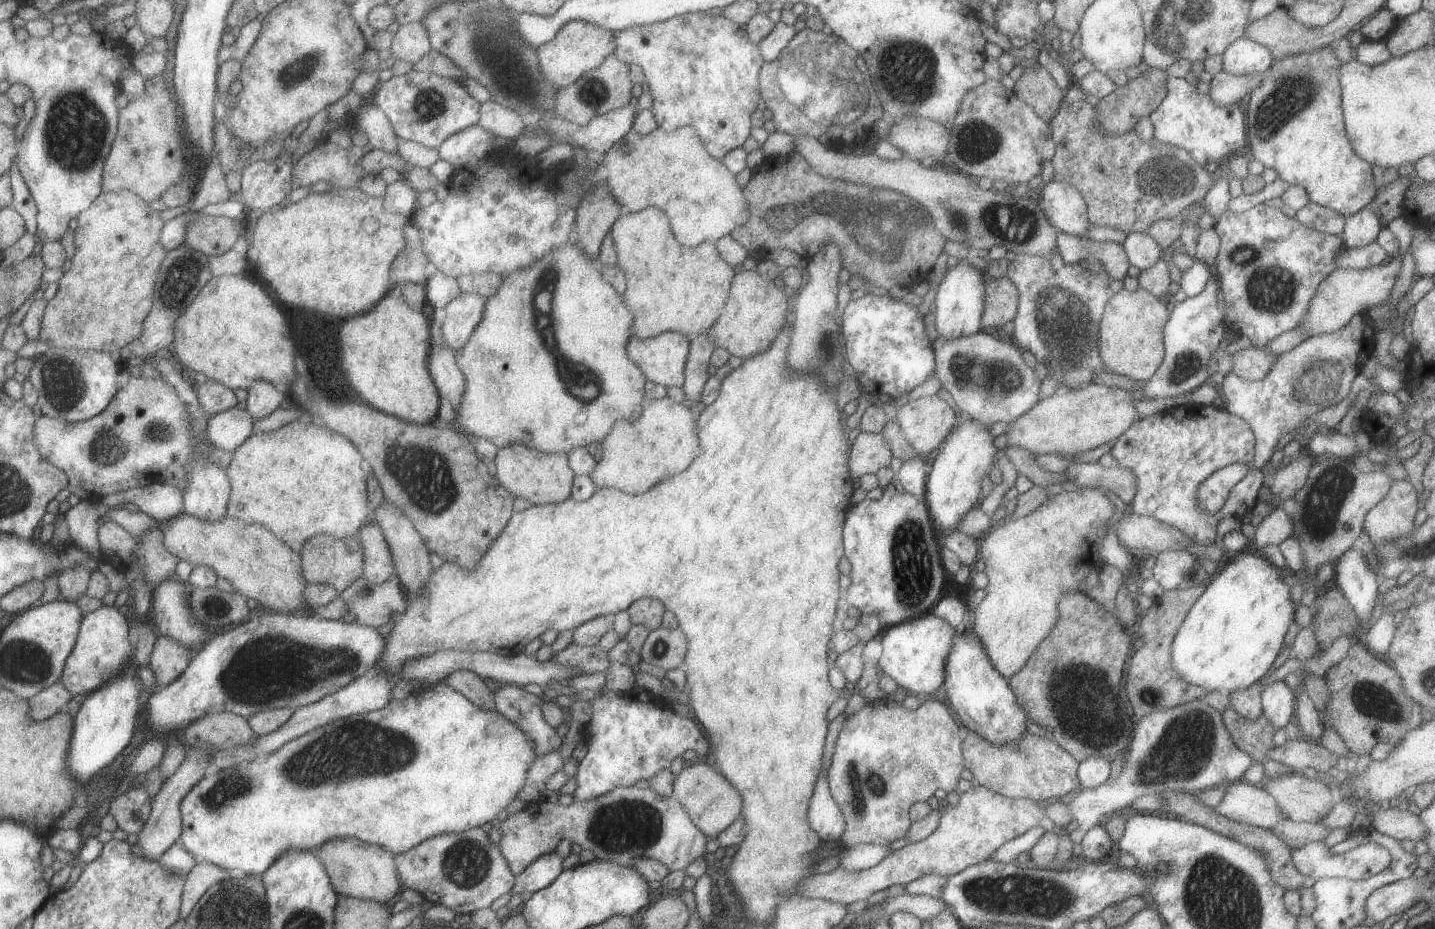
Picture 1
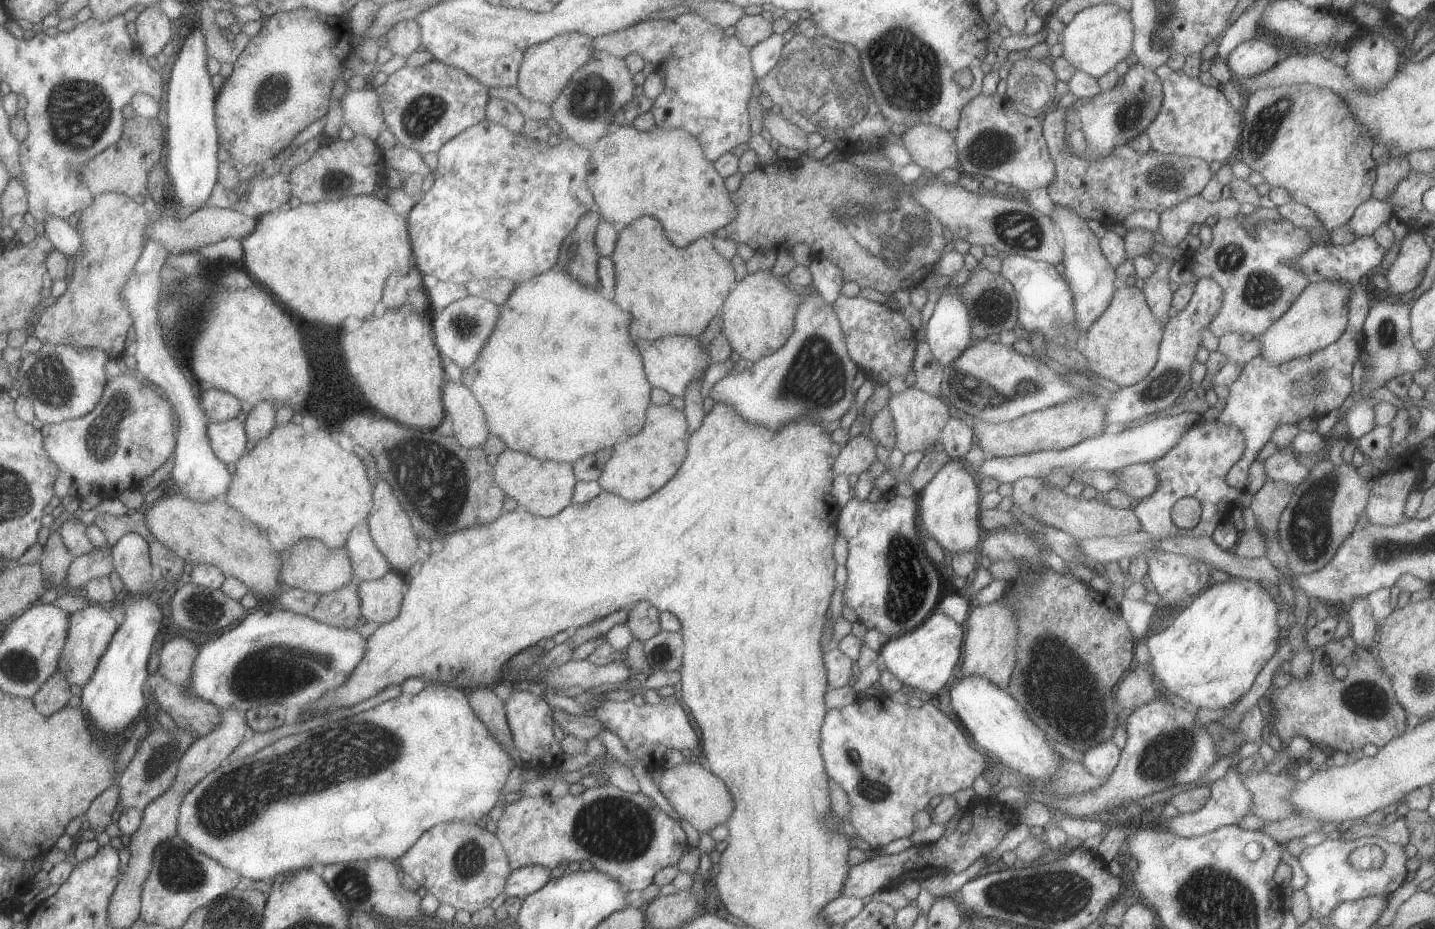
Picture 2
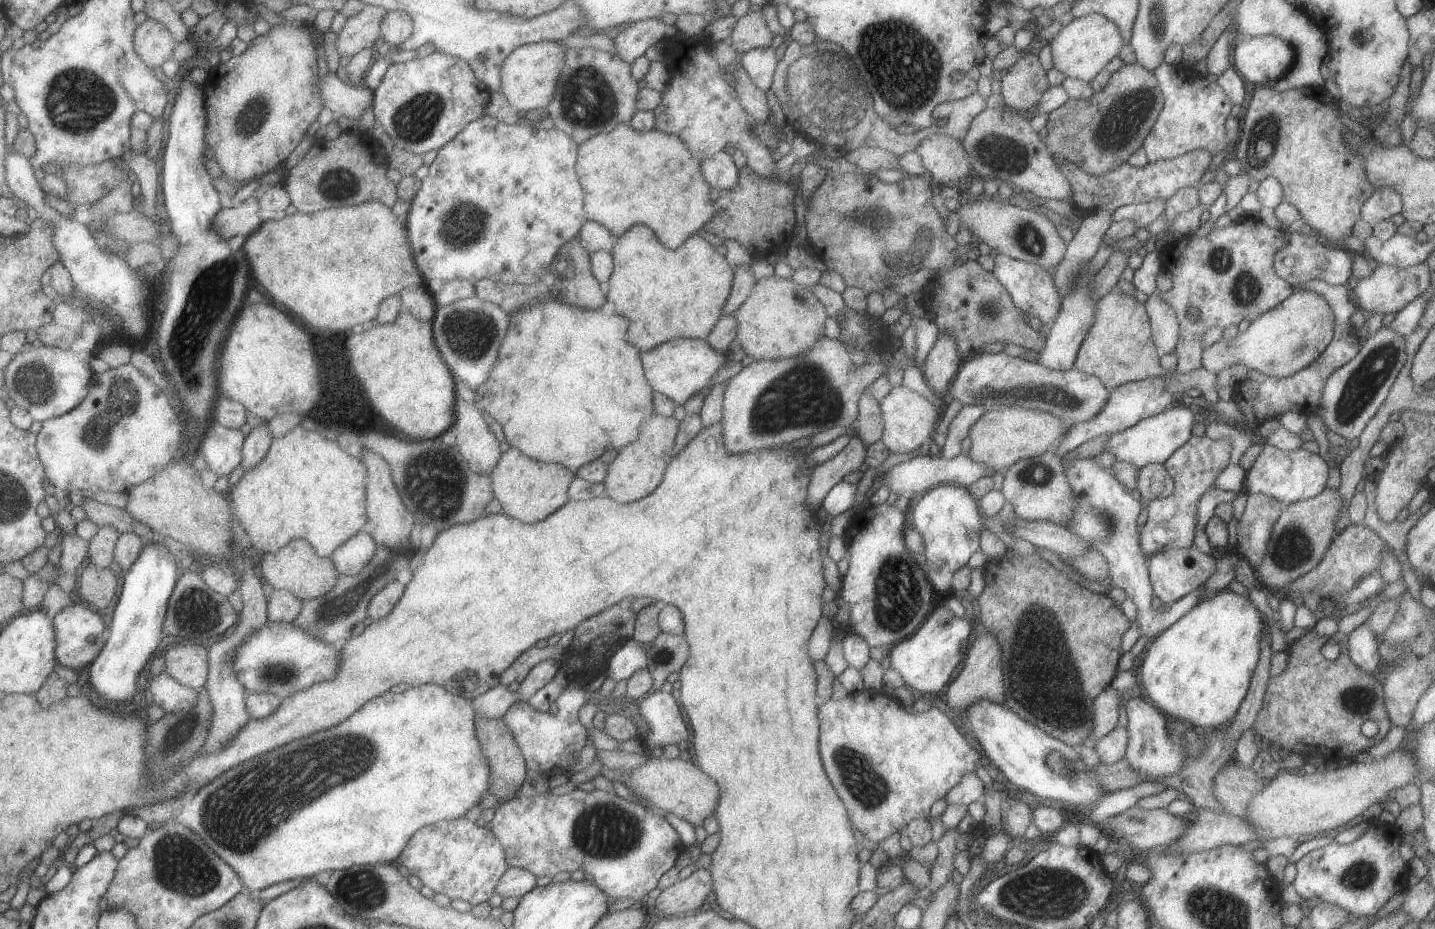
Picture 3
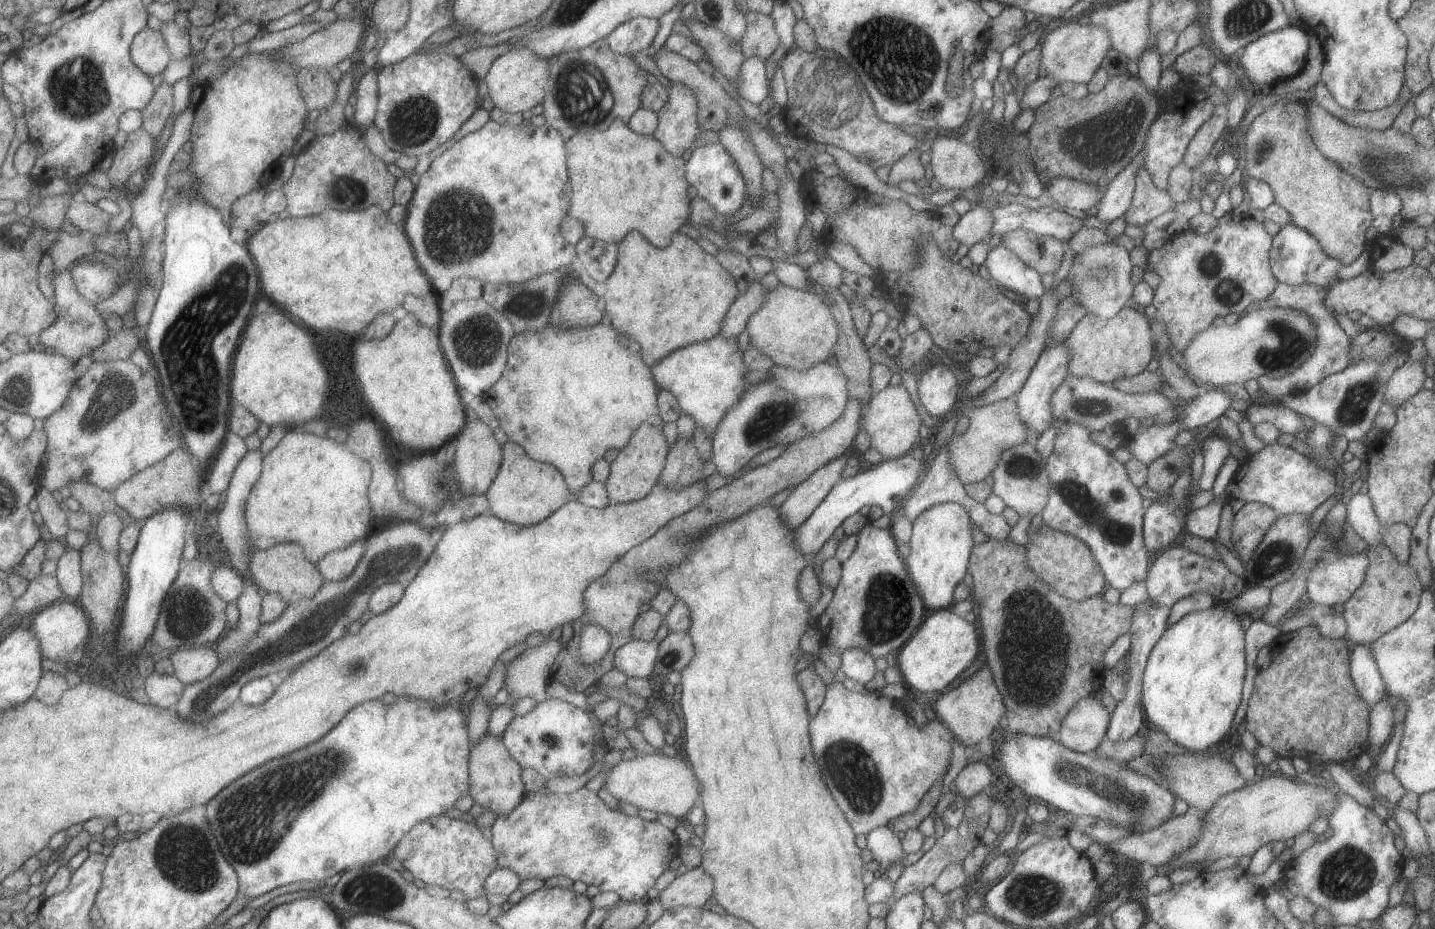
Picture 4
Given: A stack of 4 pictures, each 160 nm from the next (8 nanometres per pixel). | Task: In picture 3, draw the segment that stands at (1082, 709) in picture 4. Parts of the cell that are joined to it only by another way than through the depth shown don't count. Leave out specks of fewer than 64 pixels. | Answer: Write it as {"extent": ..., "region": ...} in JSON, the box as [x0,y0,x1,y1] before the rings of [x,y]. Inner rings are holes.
{"extent":[1087,685,1126,746],"region":[[[1107,685],[1095,698],[1092,704],[1093,730],[1087,745],[1093,746],[1094,742],[1105,734],[1111,732],[1117,725],[1117,709],[1119,703],[1124,702],[1126,694],[1111,685]]]}

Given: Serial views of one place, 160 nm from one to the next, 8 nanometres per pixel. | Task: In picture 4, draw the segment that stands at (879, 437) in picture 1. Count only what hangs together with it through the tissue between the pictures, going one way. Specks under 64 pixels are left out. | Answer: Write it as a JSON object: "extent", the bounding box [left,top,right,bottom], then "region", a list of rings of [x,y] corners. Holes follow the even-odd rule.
{"extent":[780,455,847,529],"region":[[[841,455],[817,468],[795,486],[793,492],[780,504],[782,521],[790,529],[802,525],[827,496],[831,487],[841,479],[841,472],[847,466],[845,459]]]}

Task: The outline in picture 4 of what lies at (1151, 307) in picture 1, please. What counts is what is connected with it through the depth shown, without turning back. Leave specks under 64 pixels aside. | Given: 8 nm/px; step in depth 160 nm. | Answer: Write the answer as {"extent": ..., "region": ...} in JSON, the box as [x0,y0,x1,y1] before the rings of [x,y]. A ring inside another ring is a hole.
{"extent":[1064,306,1155,385],"region":[[[1128,306],[1121,307],[1108,319],[1102,319],[1093,313],[1085,313],[1069,332],[1064,343],[1070,350],[1069,374],[1089,377],[1108,385],[1117,379],[1139,374],[1145,370],[1149,360],[1155,357],[1146,317]]]}

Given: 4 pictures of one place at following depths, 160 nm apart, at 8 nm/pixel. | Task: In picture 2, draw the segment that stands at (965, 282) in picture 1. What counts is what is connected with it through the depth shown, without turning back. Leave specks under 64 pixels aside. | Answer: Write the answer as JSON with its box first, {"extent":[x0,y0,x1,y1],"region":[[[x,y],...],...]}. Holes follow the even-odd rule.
{"extent":[925,286,973,368],"region":[[[957,286],[943,288],[940,295],[925,324],[925,340],[935,362],[945,368],[973,342],[969,316],[961,296],[957,294]]]}

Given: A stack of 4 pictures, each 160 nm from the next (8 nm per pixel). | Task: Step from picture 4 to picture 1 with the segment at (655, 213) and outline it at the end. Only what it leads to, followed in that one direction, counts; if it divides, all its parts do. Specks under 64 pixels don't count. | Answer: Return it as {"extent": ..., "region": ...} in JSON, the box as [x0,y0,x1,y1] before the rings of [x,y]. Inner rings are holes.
{"extent":[598,126,750,246],"region":[[[682,126],[675,132],[663,132],[655,127],[653,132],[640,135],[629,129],[609,150],[598,158],[600,164],[607,170],[605,184],[610,195],[619,202],[621,212],[637,212],[645,206],[655,206],[669,216],[669,224],[673,236],[681,246],[697,246],[705,240],[715,242],[721,236],[729,235],[737,227],[745,224],[750,217],[749,205],[742,193],[742,188],[737,185],[735,175],[727,168],[721,166],[719,160],[711,158],[696,130],[691,126]]]}

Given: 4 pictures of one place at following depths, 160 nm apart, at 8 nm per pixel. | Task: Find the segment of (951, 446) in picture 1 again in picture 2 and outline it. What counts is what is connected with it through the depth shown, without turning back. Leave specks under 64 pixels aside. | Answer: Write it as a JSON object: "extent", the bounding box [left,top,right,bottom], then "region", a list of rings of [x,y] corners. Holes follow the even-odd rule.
{"extent":[917,459,980,552],"region":[[[950,459],[917,495],[917,518],[923,528],[947,552],[971,552],[979,540],[980,494],[975,475],[962,459]]]}

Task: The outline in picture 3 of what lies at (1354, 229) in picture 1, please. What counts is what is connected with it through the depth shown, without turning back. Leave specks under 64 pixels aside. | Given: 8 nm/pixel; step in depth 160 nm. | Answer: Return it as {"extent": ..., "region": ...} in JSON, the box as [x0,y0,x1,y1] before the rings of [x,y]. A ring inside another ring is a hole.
{"extent":[1360,188,1402,227],"region":[[[1392,188],[1375,189],[1361,205],[1360,219],[1371,227],[1382,220],[1389,219],[1402,209],[1399,194]]]}

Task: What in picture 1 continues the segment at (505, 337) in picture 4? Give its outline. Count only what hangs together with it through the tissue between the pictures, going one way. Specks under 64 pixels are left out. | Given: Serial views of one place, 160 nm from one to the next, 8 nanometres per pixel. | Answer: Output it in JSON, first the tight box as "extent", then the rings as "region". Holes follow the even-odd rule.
{"extent":[441,292,484,351],"region":[[[461,292],[443,308],[443,322],[441,322],[441,336],[443,343],[454,351],[461,348],[469,338],[475,324],[481,320],[484,307],[483,298],[477,294]]]}

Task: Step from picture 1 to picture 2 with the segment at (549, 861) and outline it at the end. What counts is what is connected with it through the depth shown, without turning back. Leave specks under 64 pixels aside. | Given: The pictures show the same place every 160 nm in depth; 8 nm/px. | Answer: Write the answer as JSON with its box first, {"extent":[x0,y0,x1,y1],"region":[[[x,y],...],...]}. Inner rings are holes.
{"extent":[503,866,550,900],"region":[[[525,866],[513,870],[505,880],[503,894],[523,900],[529,894],[545,886],[550,880],[549,873],[550,870],[545,870],[543,866]]]}

